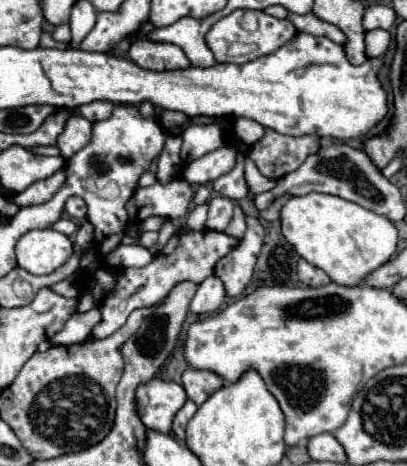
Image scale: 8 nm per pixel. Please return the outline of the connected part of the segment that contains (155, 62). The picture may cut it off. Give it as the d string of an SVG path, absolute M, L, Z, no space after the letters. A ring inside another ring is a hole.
M145 22L139 28L139 38L135 40L135 44L131 46L131 50L127 54L137 66L141 66L145 70L157 70L157 72L181 70L181 68L191 66L179 46L157 44L157 42L147 40L147 32L151 32L151 30L153 30L153 24Z

